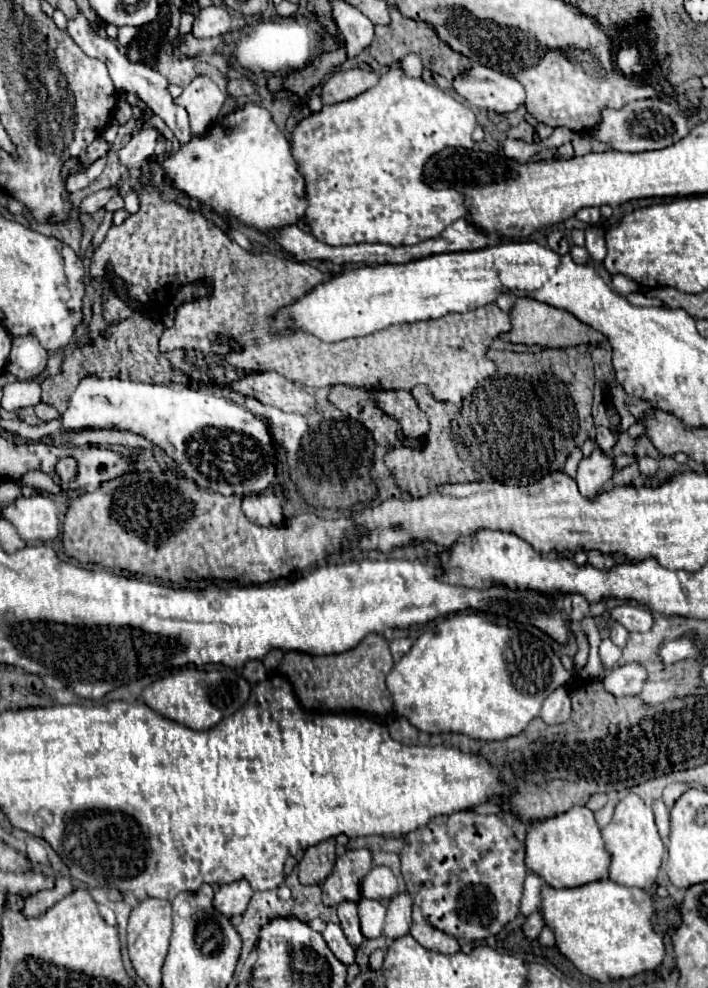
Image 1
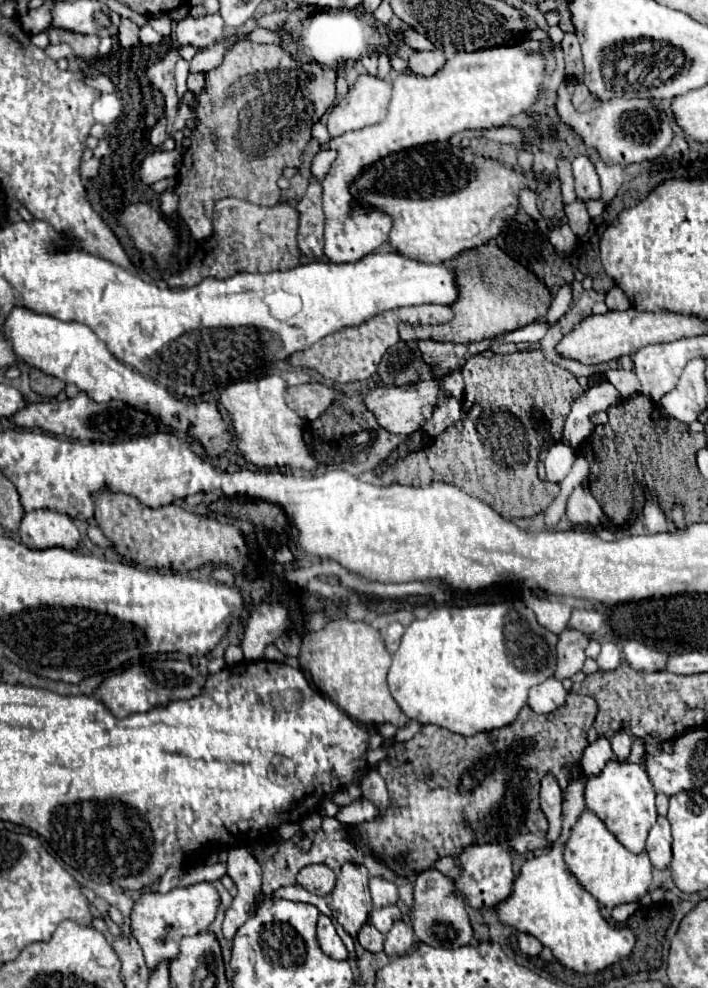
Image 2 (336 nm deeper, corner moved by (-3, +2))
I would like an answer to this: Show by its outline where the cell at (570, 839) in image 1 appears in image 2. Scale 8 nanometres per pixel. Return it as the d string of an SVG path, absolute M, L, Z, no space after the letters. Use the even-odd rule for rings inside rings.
M583 811L577 825L573 827L565 849L565 861L569 865L569 871L579 879L579 883L607 909L639 901L651 889L653 883L651 877L653 865L649 861L649 855L647 853L635 855L627 851L615 839L615 835L609 833L603 821L591 811Z

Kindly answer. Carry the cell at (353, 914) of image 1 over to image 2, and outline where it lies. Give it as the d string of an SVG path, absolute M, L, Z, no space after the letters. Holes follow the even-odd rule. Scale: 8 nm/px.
M365 923L365 925L361 927L357 939L359 939L361 947L367 949L367 951L371 951L371 953L383 951L383 941L385 941L385 937L383 937L383 933L379 933L371 923Z

